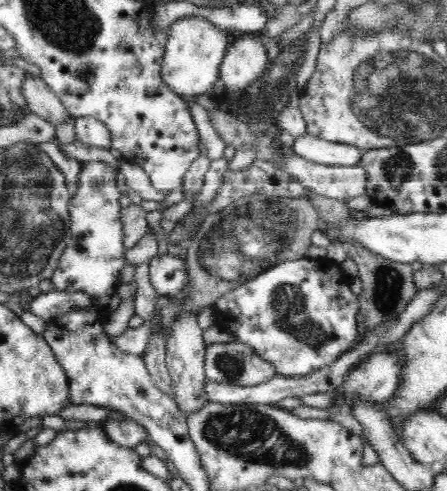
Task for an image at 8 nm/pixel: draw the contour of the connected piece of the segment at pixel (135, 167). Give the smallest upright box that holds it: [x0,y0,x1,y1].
[116,158,168,203]

